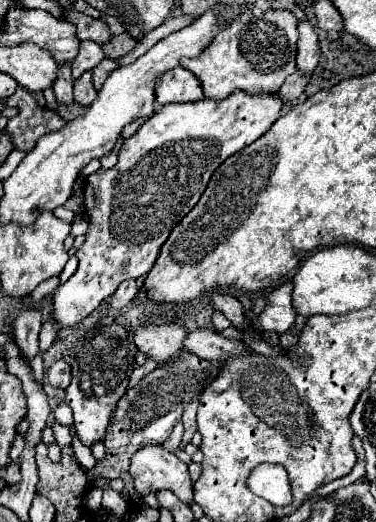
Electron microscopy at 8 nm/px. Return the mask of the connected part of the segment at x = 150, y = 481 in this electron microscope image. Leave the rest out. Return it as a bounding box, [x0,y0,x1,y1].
[129,446,195,506]

